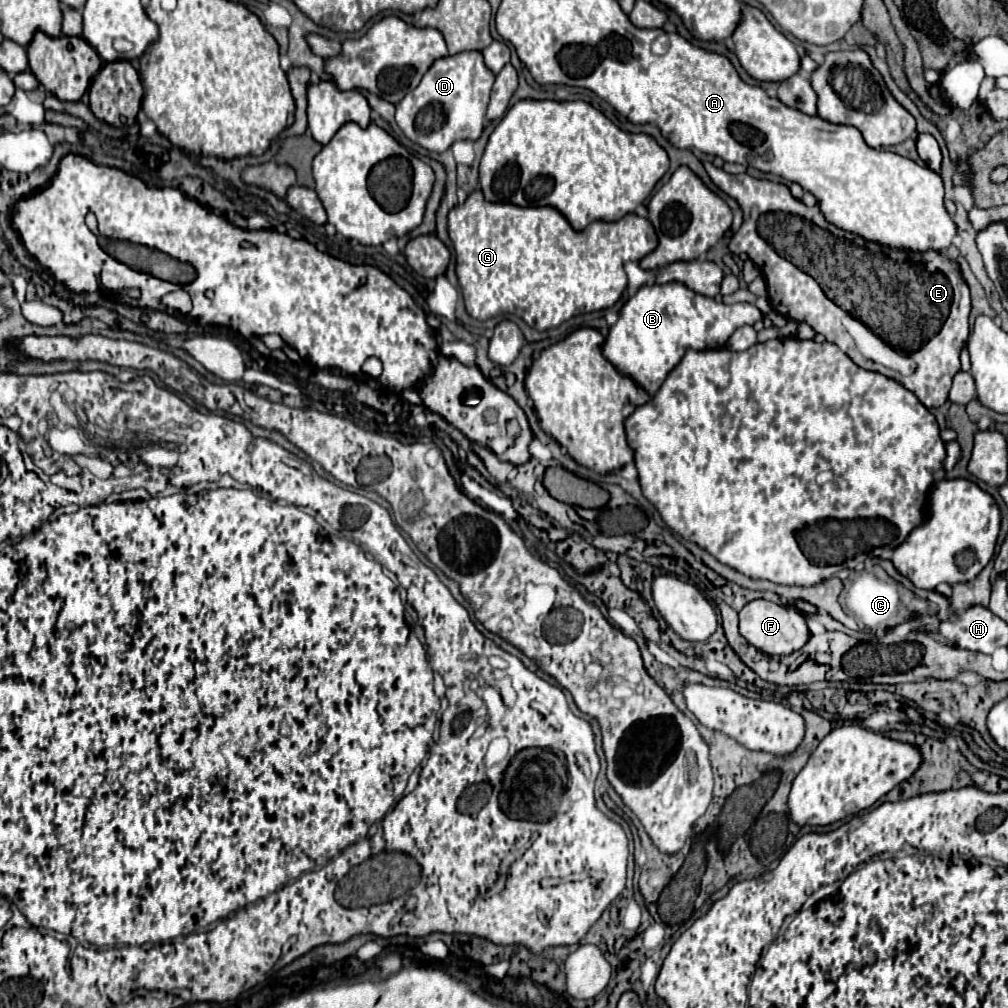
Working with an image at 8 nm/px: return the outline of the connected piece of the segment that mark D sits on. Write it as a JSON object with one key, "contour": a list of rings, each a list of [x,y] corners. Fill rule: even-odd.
{"contour":[[[459,52],[439,58],[423,80],[397,104],[397,126],[403,134],[429,152],[445,152],[457,140],[477,140],[485,128],[485,112],[495,74],[485,66],[481,52]]]}

